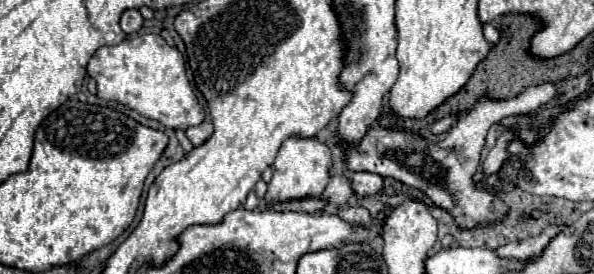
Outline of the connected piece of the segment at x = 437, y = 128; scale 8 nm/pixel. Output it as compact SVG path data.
M454 114L454 116L444 116L442 120L436 120L432 126L430 126L430 132L432 134L442 134L442 132L448 132L452 128L452 124L458 120L460 116Z

